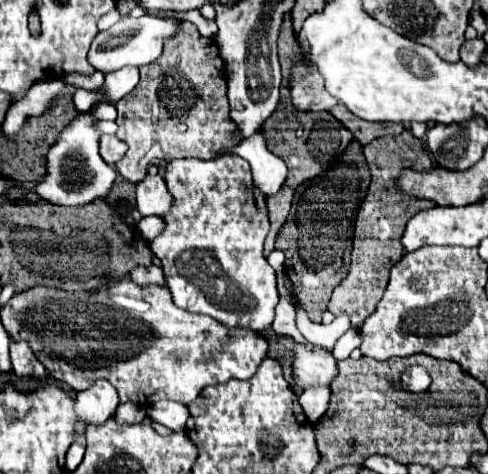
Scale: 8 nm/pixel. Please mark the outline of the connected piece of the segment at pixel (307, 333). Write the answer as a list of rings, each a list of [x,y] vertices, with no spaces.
[[[296,306],[296,324],[302,336],[310,344],[320,346],[324,350],[334,350],[336,340],[350,328],[350,320],[346,318],[346,314],[340,314],[330,326],[322,326],[322,324],[312,324],[304,314],[304,310],[300,310],[298,306]]]

